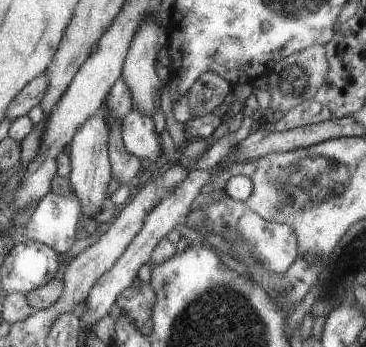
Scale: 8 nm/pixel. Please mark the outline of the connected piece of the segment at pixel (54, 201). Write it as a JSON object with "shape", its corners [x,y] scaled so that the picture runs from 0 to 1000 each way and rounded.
{"shape":[[[128,553],[96,591],[57,657],[68,692],[90,692],[175,732],[205,695],[205,663],[221,620],[219,585],[197,562]]]}

